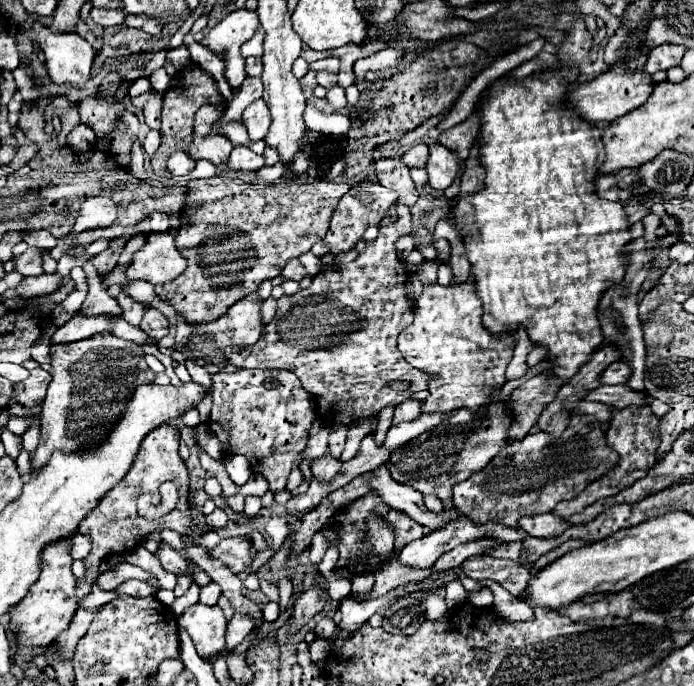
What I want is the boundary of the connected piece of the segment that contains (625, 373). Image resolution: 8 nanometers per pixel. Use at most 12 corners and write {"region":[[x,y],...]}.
{"region":[[615,362],[603,372],[601,384],[627,384],[631,366]]}

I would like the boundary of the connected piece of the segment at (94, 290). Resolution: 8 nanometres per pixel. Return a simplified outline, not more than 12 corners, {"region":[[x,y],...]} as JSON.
{"region":[[91,260],[83,266],[87,298],[81,316],[117,314],[121,308],[107,294]]}

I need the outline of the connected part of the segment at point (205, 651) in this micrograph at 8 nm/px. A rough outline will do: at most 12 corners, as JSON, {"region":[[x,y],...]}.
{"region":[[193,604],[179,616],[201,658],[215,662],[227,622],[219,606]]}

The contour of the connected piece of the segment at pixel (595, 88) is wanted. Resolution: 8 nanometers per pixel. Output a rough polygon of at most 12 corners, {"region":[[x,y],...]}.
{"region":[[643,70],[605,72],[569,92],[587,122],[611,122],[653,92]]}

